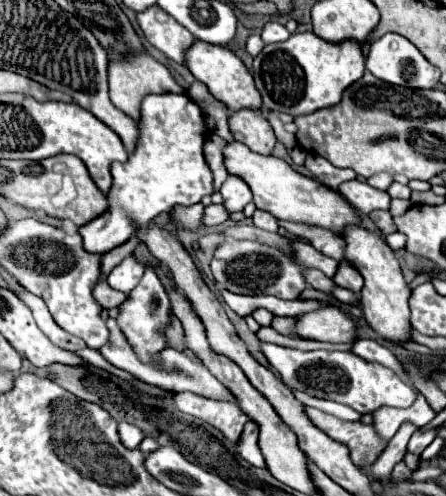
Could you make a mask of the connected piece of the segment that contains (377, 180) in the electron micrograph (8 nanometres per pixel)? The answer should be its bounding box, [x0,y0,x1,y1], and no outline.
[368,172,394,190]

